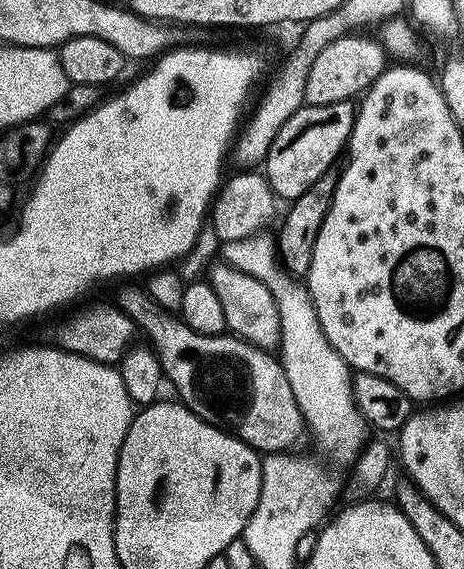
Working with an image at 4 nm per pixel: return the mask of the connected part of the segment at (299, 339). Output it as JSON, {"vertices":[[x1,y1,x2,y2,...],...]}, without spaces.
{"vertices":[[268,233,250,236,246,240,230,241,223,244,223,262,229,267,238,269,242,273,250,273,250,277,258,277,258,281,265,283,278,305,280,314,280,345,278,348,278,358,284,364,286,377,290,377,290,389,294,389,294,397,298,401,298,409,304,418,305,428,316,438,316,443,324,451,329,451,336,459,355,460,366,442,366,424,360,417,360,410,356,407,356,402,352,396,352,376,344,358,335,351,326,341,326,333,322,333,322,325,318,323,318,313,312,304,312,298,307,286,295,278,289,277,282,270,282,264,278,258,278,243,272,239]]}

